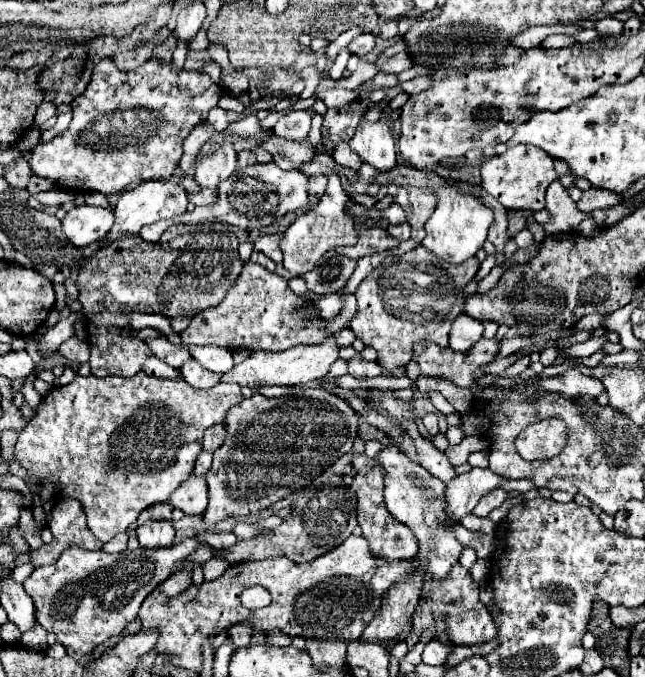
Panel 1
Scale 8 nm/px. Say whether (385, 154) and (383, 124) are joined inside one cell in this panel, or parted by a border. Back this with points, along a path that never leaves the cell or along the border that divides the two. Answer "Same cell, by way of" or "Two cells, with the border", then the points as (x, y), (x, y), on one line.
Same cell, by way of (378, 140)

